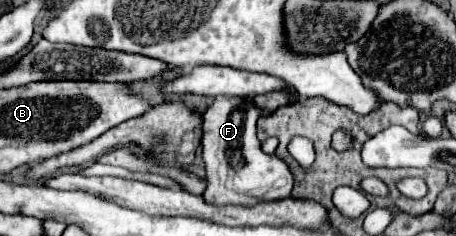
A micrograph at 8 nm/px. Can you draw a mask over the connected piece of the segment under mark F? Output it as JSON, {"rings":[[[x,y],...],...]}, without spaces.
{"rings":[[[216,96],[204,112],[202,156],[206,158],[206,200],[216,204],[244,204],[286,198],[292,192],[292,174],[278,158],[260,150],[256,122],[262,110],[248,96]]]}

